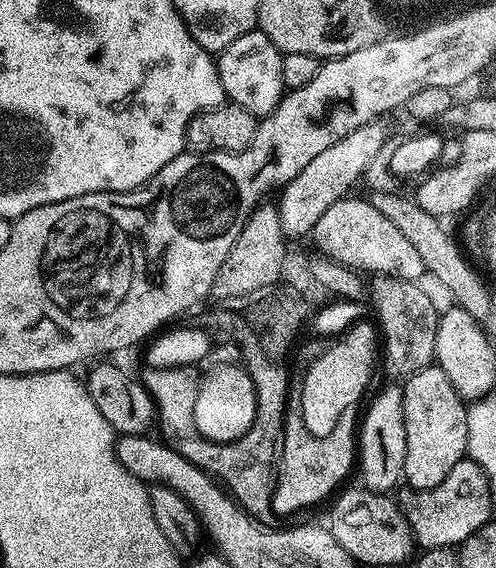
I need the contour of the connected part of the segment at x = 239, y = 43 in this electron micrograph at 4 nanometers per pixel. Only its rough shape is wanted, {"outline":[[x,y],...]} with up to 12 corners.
{"outline":[[259,29],[216,56],[232,106],[269,115],[287,88]]}

